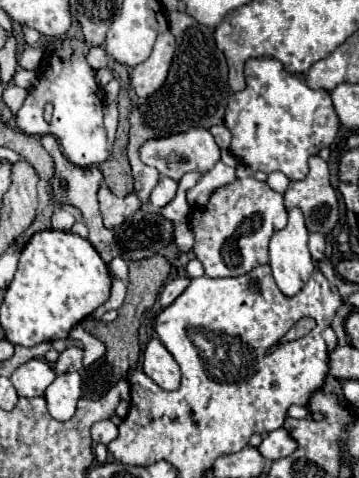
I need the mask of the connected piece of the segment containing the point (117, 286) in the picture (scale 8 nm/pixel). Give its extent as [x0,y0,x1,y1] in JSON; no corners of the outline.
[92,277,126,317]

